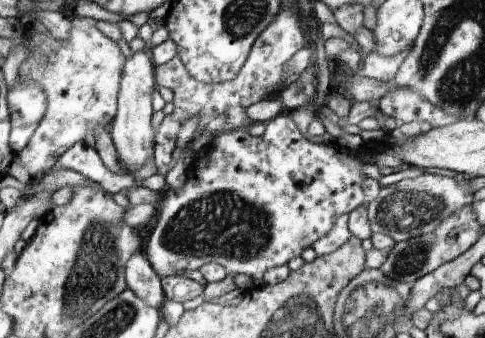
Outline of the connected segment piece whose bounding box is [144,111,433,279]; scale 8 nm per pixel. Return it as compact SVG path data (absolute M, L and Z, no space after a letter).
M282 111L275 118L265 122L266 130L262 136L251 136L246 128L230 129L225 133L216 134L211 140L209 145L201 148L197 154L198 162L194 164L194 168L188 170L188 180L184 186L180 188L169 187L166 191L162 192L161 199L156 203L157 214L156 220L149 228L146 239L148 244L144 246L145 255L148 256L148 260L151 261L151 265L154 266L156 272L160 276L166 277L167 275L184 274L189 270L200 270L208 263L217 263L221 265L227 273L237 275L239 273L246 274L252 278L260 279L263 273L277 266L288 265L290 260L295 257L301 257L301 253L309 247L320 241L320 238L328 235L335 227L335 223L340 216L349 215L356 208L359 208L364 204L366 196L362 192L362 182L364 182L365 174L362 170L362 166L368 164L375 164L377 158L375 155L384 152L390 152L395 147L404 145L412 138L418 137L420 134L429 132L433 127L429 123L405 123L400 128L392 130L384 140L380 142L368 142L362 145L358 150L351 150L349 148L339 146L337 143L322 144L322 142L312 142L308 140L302 132L296 127L294 120L290 117L290 112Z

